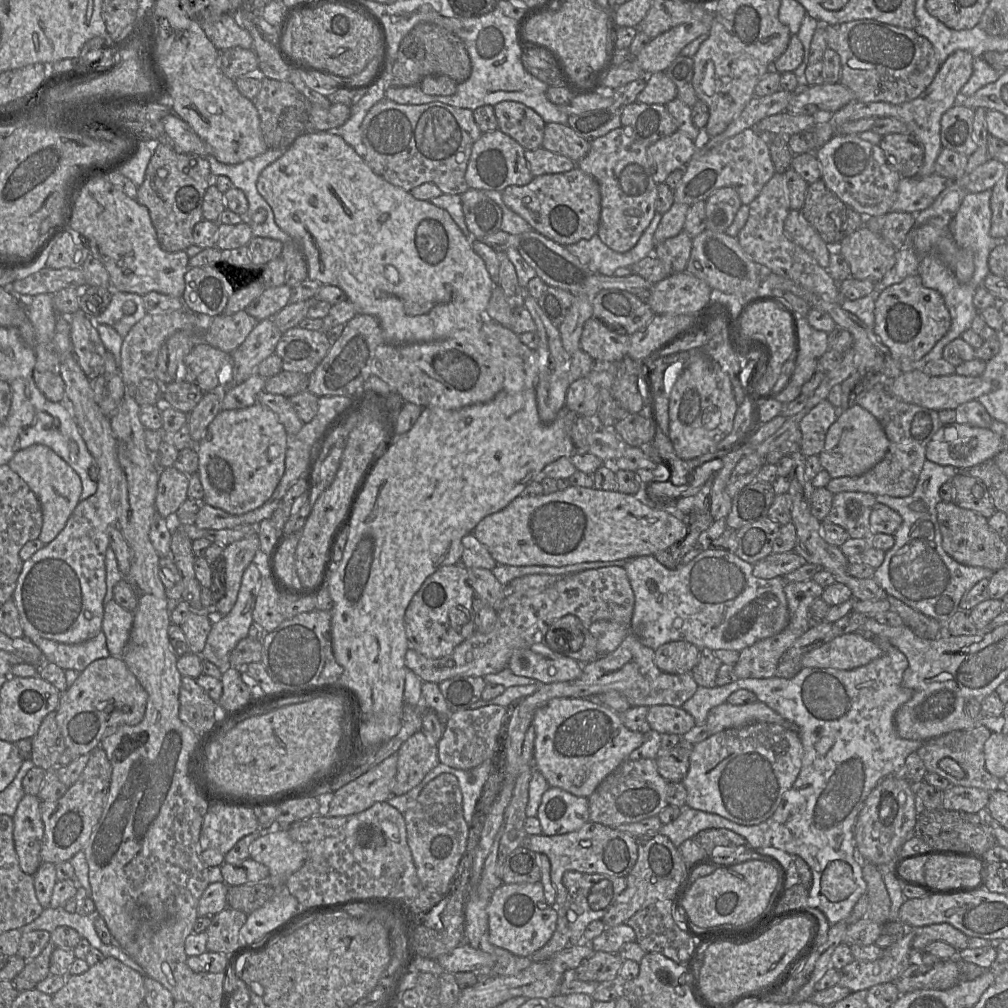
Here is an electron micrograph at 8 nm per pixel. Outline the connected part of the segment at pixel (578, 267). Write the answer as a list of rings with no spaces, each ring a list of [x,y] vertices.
[[[534,229],[520,234],[510,234],[498,230],[479,240],[491,247],[495,252],[506,252],[509,247],[515,248],[546,285],[566,290],[574,297],[594,297],[604,289],[620,289],[636,295],[641,290],[651,290],[653,286],[652,283],[637,274],[618,277],[592,272],[576,256],[572,255],[565,246],[546,238]]]

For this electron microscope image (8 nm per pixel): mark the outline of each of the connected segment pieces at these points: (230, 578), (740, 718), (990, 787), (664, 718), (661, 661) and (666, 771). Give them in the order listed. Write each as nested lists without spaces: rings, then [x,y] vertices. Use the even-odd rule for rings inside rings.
[[[253,533],[245,538],[233,542],[223,548],[222,554],[211,564],[212,572],[218,570],[221,575],[222,587],[218,588],[211,584],[209,587],[213,592],[213,599],[217,603],[218,616],[225,616],[233,608],[240,588],[242,575],[245,569],[254,561],[260,561],[258,533]]]
[[[760,701],[741,705],[732,705],[725,702],[709,711],[705,725],[711,735],[753,722],[779,724],[798,734],[798,726],[794,722],[784,718]]]
[[[985,724],[971,729],[954,730],[947,734],[926,740],[922,743],[917,753],[922,759],[927,772],[933,772],[946,778],[951,785],[974,787],[993,792],[999,789],[1004,781],[990,774],[985,767],[984,744],[991,733],[992,731]],[[943,758],[955,760],[965,771],[965,777],[958,779],[941,769],[939,762]]]
[[[672,705],[649,707],[647,721],[650,728],[659,734],[677,734],[681,737],[696,725],[692,715],[682,707]]]
[[[686,641],[663,644],[654,653],[654,663],[668,674],[691,673],[699,662],[700,649]]]
[[[681,739],[674,748],[661,750],[655,758],[659,774],[669,783],[681,782],[688,772],[693,747],[693,744]]]

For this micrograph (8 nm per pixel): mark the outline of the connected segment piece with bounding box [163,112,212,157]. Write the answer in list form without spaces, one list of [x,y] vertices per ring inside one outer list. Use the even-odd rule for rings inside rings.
[[[171,112],[163,118],[166,140],[177,153],[193,153],[202,157],[212,155],[211,146],[192,129],[192,127]]]

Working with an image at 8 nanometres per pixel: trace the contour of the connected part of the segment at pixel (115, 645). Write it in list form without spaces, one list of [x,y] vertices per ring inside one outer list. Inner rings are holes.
[[[114,599],[105,604],[102,620],[102,632],[104,632],[106,636],[106,645],[110,656],[122,657],[124,648],[130,636],[132,625],[133,612],[127,611],[126,609],[118,605]]]

